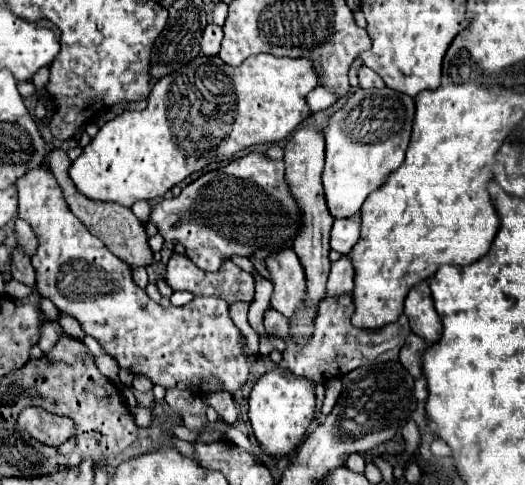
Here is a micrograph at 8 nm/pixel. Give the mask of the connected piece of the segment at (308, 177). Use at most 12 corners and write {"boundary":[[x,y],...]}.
{"boundary":[[320,127],[298,129],[286,145],[286,181],[302,205],[294,251],[308,297],[292,335],[310,333],[330,269],[330,229]]}

